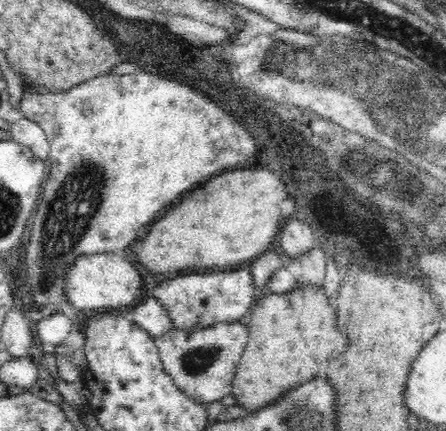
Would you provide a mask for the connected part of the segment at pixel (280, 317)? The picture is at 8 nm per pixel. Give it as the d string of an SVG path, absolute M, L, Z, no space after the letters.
M300 284L288 294L261 294L255 300L245 321L249 326L248 342L233 379L232 394L237 399L236 405L243 406L249 414L257 413L264 407L270 406L269 404L273 404L283 392L289 392L302 381L311 380L313 376L317 376L317 370L319 370L317 358L321 360L329 360L333 356L337 358L347 346L347 338L345 338L347 335L337 330L337 316L329 304L329 297L324 287L307 287Z

